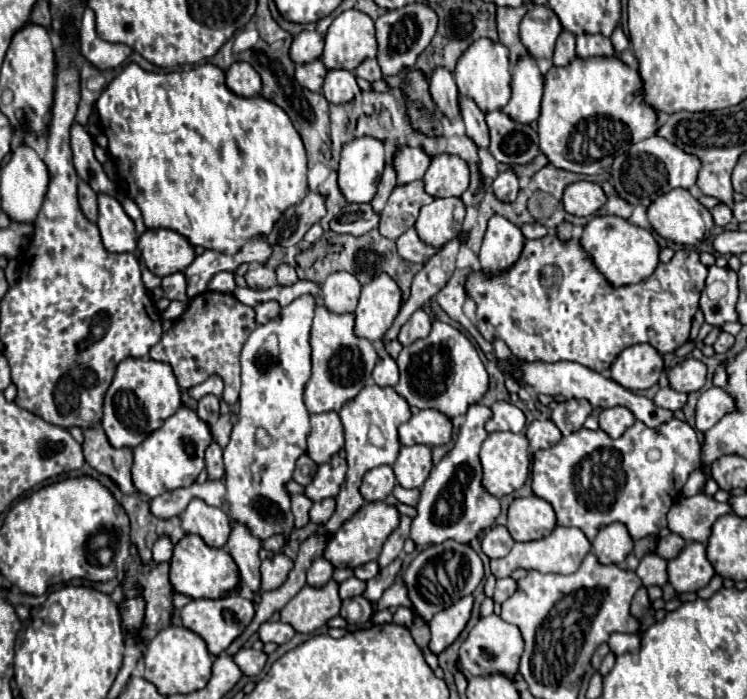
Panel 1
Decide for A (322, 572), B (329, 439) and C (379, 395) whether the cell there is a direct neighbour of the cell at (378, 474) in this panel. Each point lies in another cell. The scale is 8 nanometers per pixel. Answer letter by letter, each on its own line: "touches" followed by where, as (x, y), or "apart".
A: apart
B: apart
C: touches (364, 476)

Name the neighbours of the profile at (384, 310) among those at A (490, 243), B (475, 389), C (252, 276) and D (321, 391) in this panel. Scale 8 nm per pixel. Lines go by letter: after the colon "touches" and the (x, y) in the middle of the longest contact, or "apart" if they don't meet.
A: apart
B: apart
C: apart
D: touches (361, 335)

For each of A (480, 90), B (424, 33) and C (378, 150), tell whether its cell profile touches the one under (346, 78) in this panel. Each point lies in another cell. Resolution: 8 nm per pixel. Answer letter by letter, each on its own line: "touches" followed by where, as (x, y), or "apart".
A: apart
B: apart
C: apart

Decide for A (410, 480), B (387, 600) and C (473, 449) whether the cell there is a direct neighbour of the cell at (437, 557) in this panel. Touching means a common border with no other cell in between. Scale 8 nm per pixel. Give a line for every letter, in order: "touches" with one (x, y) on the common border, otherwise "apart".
A: apart
B: touches (406, 592)
C: touches (445, 541)

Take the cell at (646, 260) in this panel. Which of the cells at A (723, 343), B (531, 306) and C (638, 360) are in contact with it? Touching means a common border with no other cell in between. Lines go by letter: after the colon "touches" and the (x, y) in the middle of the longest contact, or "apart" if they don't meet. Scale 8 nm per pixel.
A: apart
B: touches (606, 277)
C: apart

